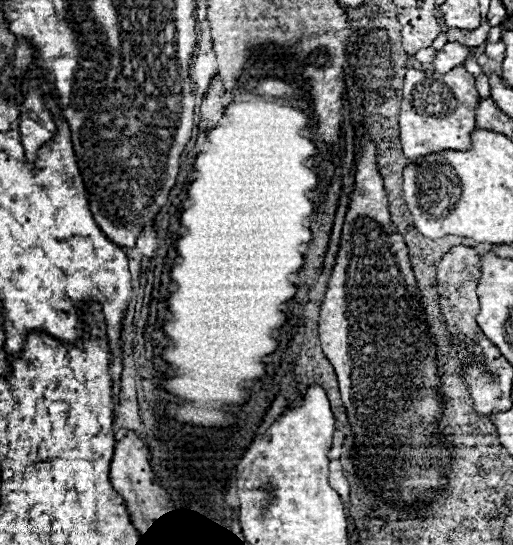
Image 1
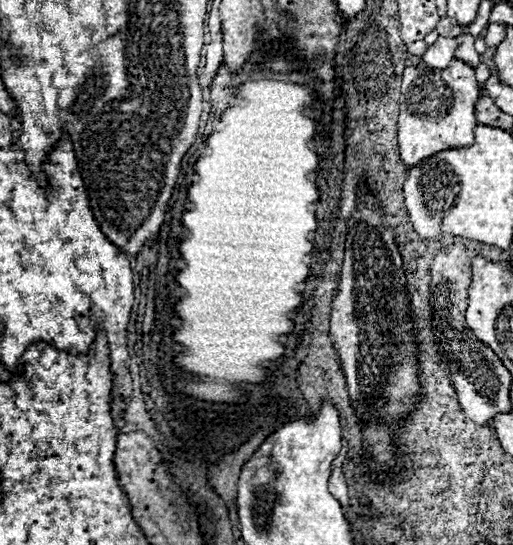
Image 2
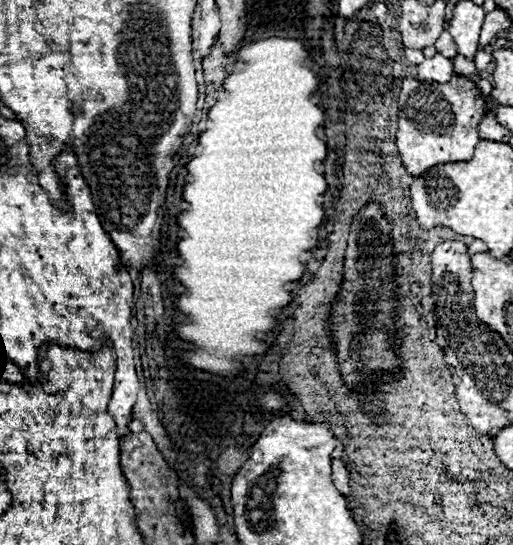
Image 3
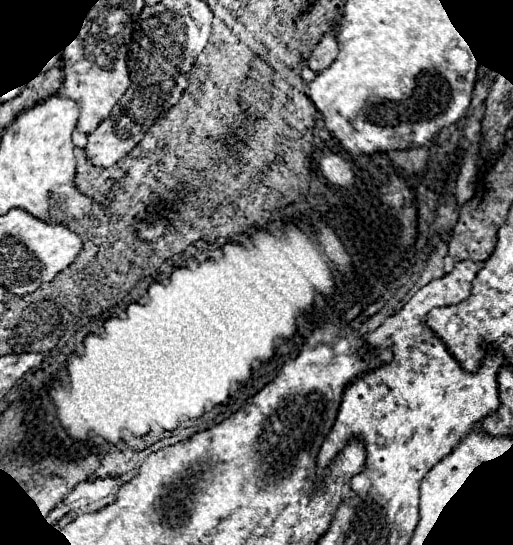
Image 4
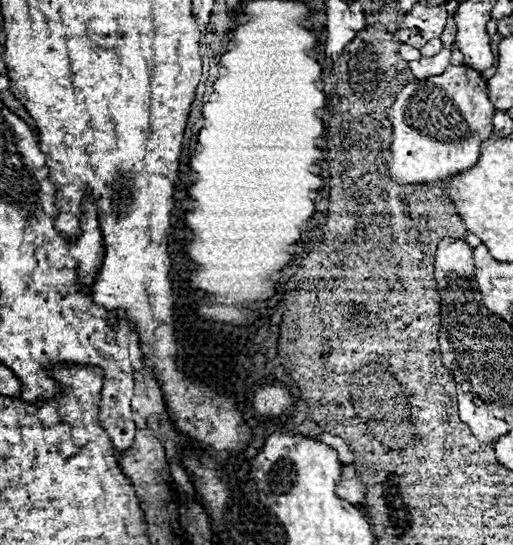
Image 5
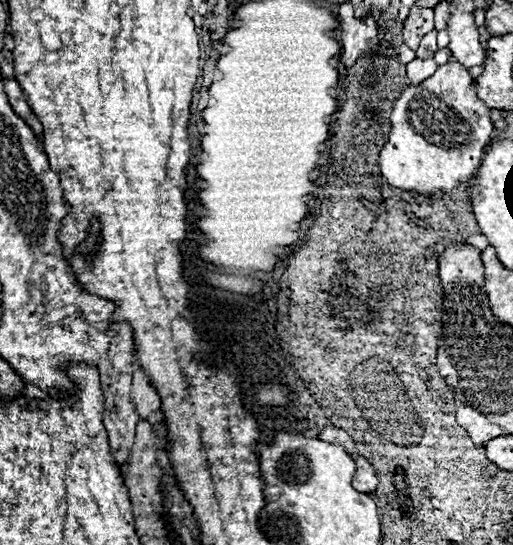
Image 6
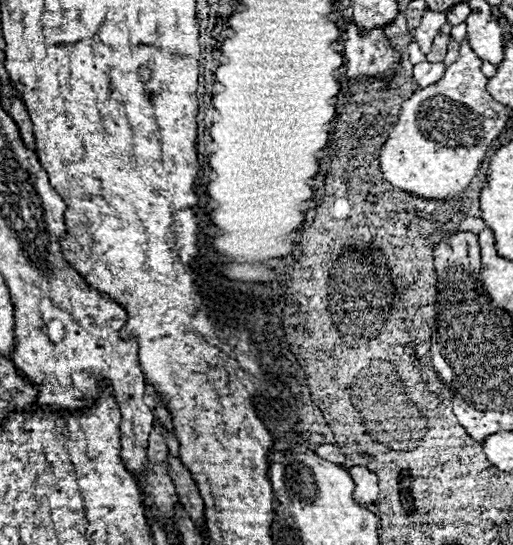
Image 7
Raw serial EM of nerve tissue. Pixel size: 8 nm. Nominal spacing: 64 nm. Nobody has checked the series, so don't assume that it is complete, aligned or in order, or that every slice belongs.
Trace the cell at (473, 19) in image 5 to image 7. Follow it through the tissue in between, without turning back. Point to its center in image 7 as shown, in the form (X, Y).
(487, 38)

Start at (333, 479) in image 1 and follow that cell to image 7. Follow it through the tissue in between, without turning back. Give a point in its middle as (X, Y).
(366, 490)

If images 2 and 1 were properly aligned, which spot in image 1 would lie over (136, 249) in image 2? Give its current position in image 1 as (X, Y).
(135, 249)

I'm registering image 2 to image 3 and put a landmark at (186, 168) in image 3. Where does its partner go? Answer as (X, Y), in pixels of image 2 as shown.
(192, 169)

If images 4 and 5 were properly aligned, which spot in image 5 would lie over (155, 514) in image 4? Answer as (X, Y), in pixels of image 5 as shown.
(158, 43)

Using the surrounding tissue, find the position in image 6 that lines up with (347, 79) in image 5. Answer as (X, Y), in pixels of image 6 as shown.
(356, 83)

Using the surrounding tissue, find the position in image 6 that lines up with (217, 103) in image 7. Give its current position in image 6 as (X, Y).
(213, 92)

